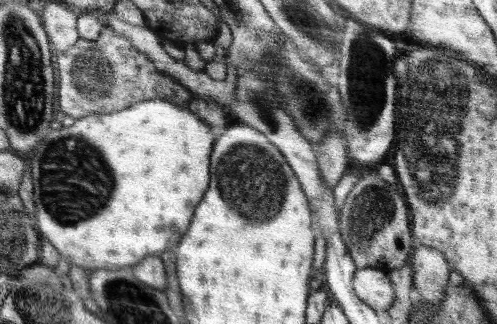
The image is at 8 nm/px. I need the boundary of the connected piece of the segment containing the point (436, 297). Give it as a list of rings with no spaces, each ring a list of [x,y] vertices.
[[[415,244],[409,260],[413,268],[413,286],[417,288],[420,299],[426,301],[426,303],[431,303],[431,306],[433,306],[433,303],[440,303],[448,284],[449,273],[452,271],[445,256],[432,247]]]

